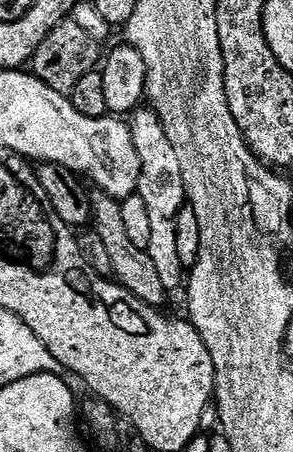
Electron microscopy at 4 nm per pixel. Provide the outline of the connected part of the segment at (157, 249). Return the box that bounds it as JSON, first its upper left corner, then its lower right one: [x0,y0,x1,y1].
[130,109,188,292]

